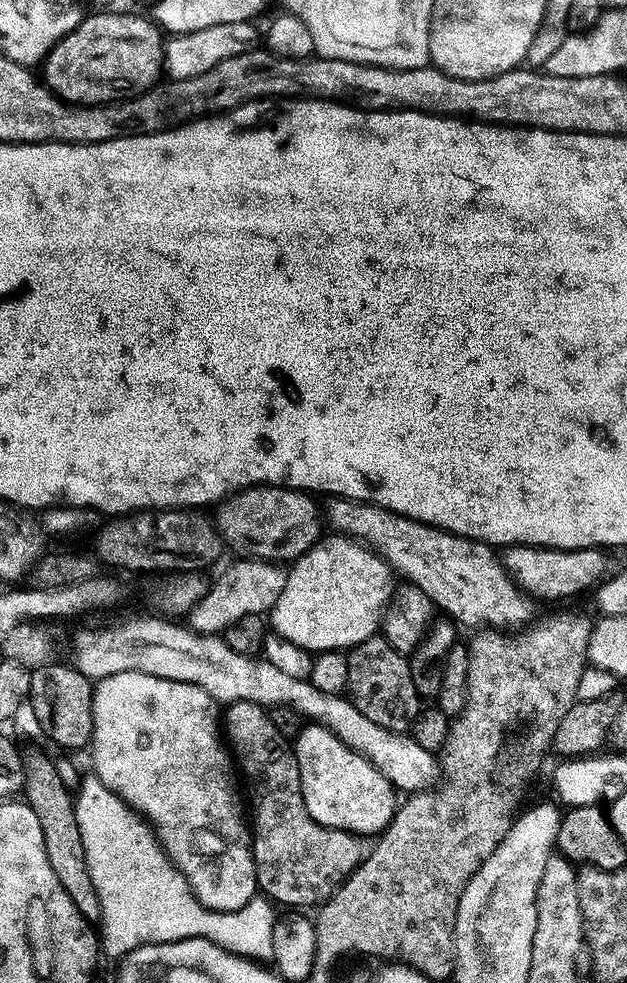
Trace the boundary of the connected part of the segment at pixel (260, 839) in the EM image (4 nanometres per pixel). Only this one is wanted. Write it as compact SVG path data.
M256 703L229 705L224 714L224 732L231 746L235 763L239 771L240 768L244 771L244 780L248 783L249 794L252 795L250 832L259 891L277 905L285 904L288 910L308 910L304 908L314 907L315 909L317 906L323 906L364 863L365 841L350 832L336 832L332 828L314 822L310 810L306 810L302 774L298 770L295 747L279 733L267 709Z

